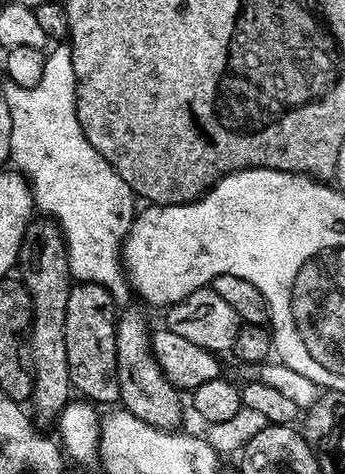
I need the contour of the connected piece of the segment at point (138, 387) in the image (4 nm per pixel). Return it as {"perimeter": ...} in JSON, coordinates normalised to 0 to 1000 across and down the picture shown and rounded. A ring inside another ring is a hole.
{"perimeter":[[[368,648],[342,662],[336,703],[336,787],[345,810],[345,840],[354,861],[374,865],[397,884],[458,905],[504,907],[530,880],[530,854],[519,848],[522,823],[490,808],[467,783],[446,745],[438,743],[441,696],[426,694],[426,677],[391,654]]]}

